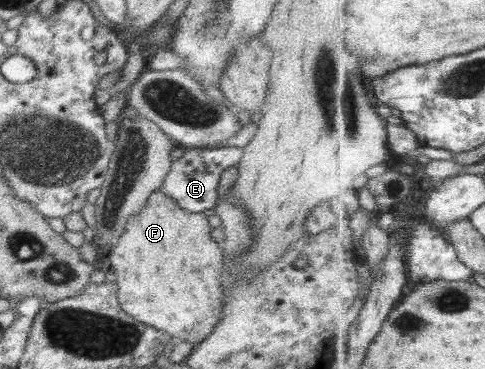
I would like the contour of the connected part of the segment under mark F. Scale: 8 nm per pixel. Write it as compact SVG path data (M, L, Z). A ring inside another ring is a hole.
M157 190L155 193L151 193L145 201L145 205L141 207L139 213L131 215L123 227L123 233L117 239L116 245L113 246L108 255L109 259L109 270L114 273L116 277L116 298L118 299L119 308L126 314L129 315L132 319L147 325L148 327L153 327L155 330L164 331L168 333L175 341L188 341L193 345L197 345L204 337L207 337L215 328L217 321L221 319L221 303L223 301L223 291L220 286L220 277L222 275L222 262L223 254L221 245L216 244L213 239L210 237L210 227L207 222L208 213L189 213L183 211L177 207L177 203L165 193Z

